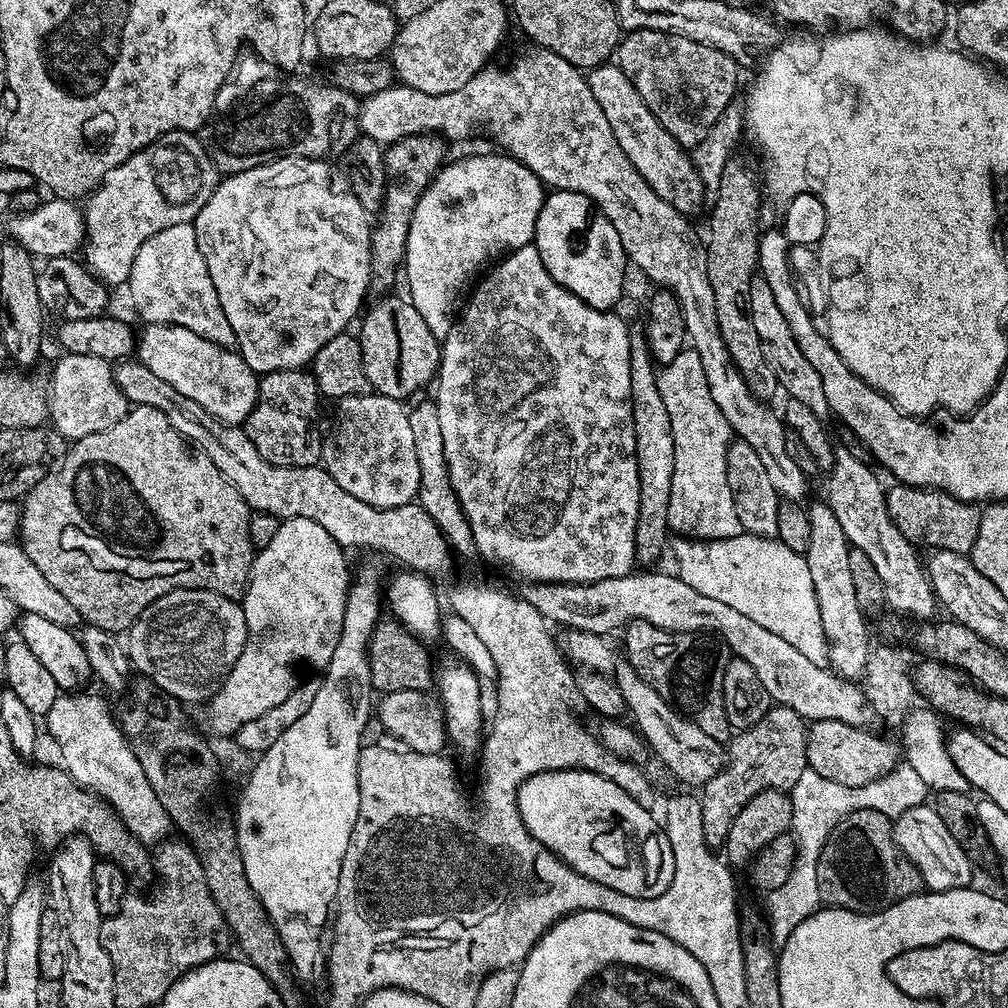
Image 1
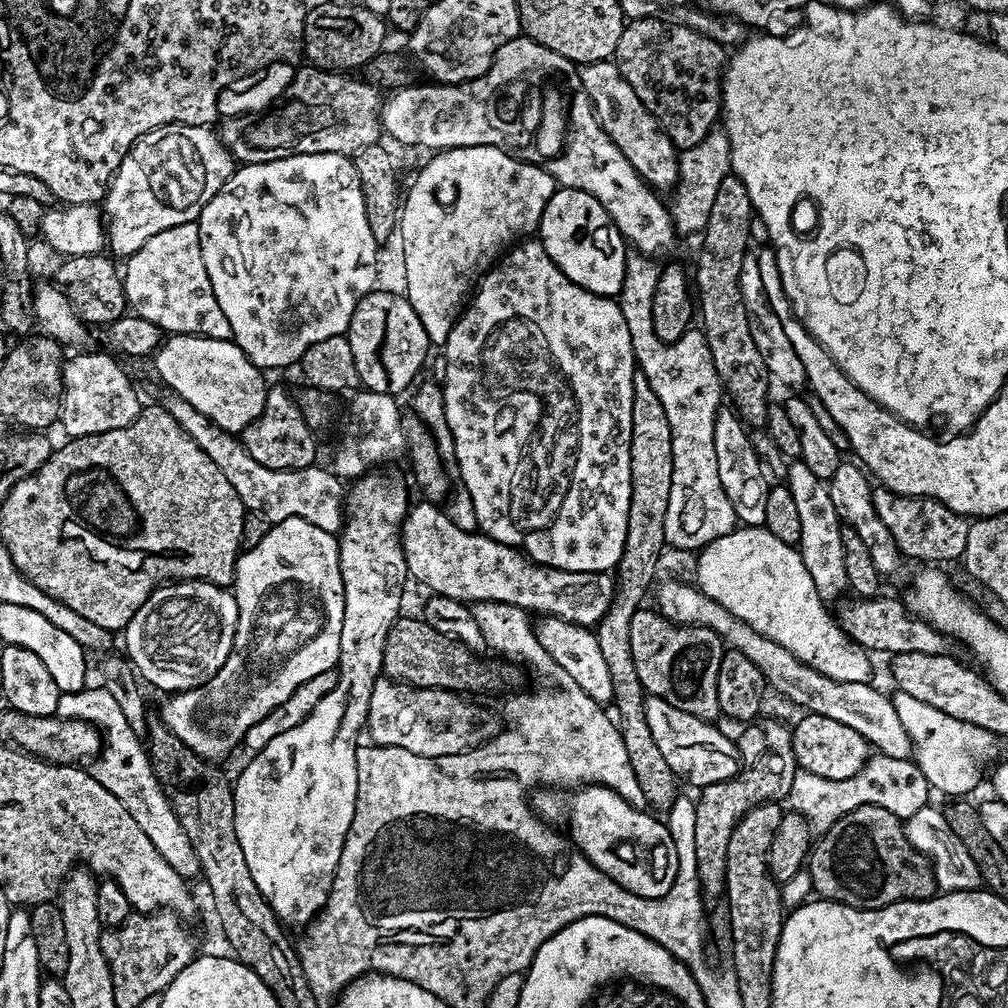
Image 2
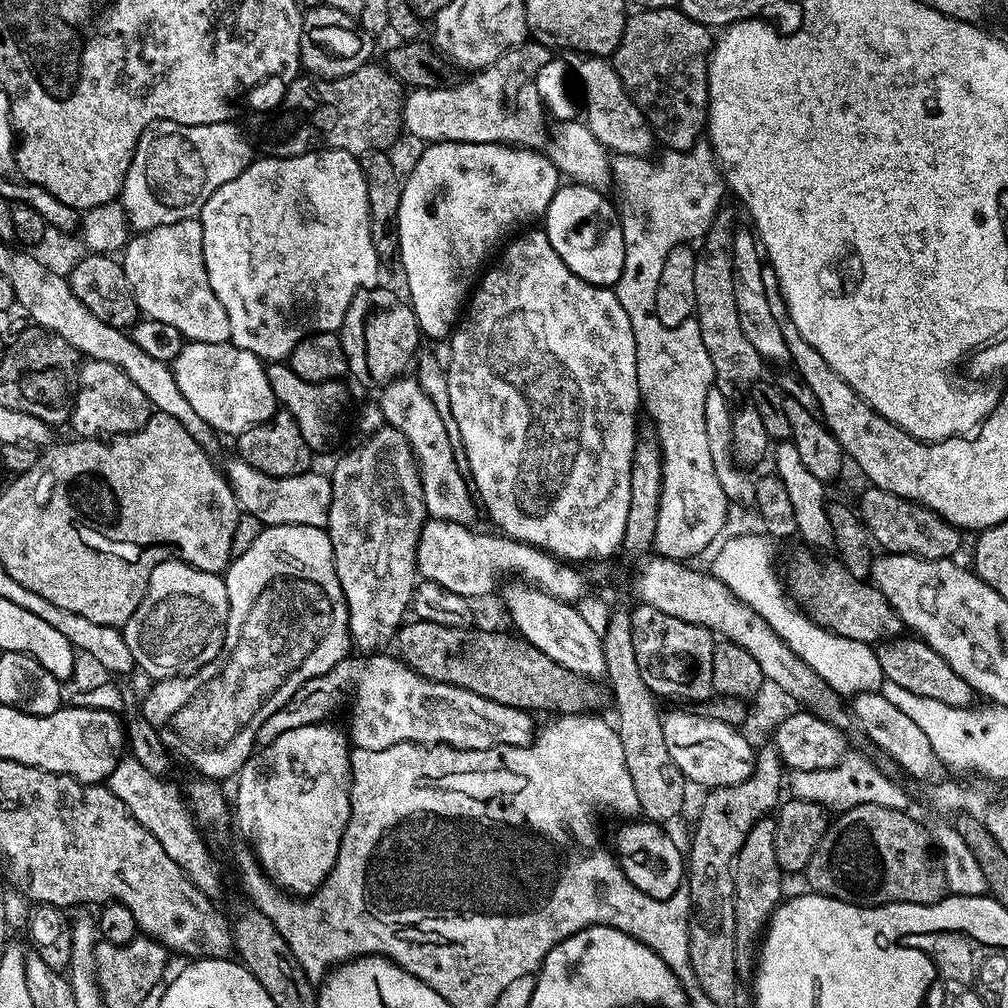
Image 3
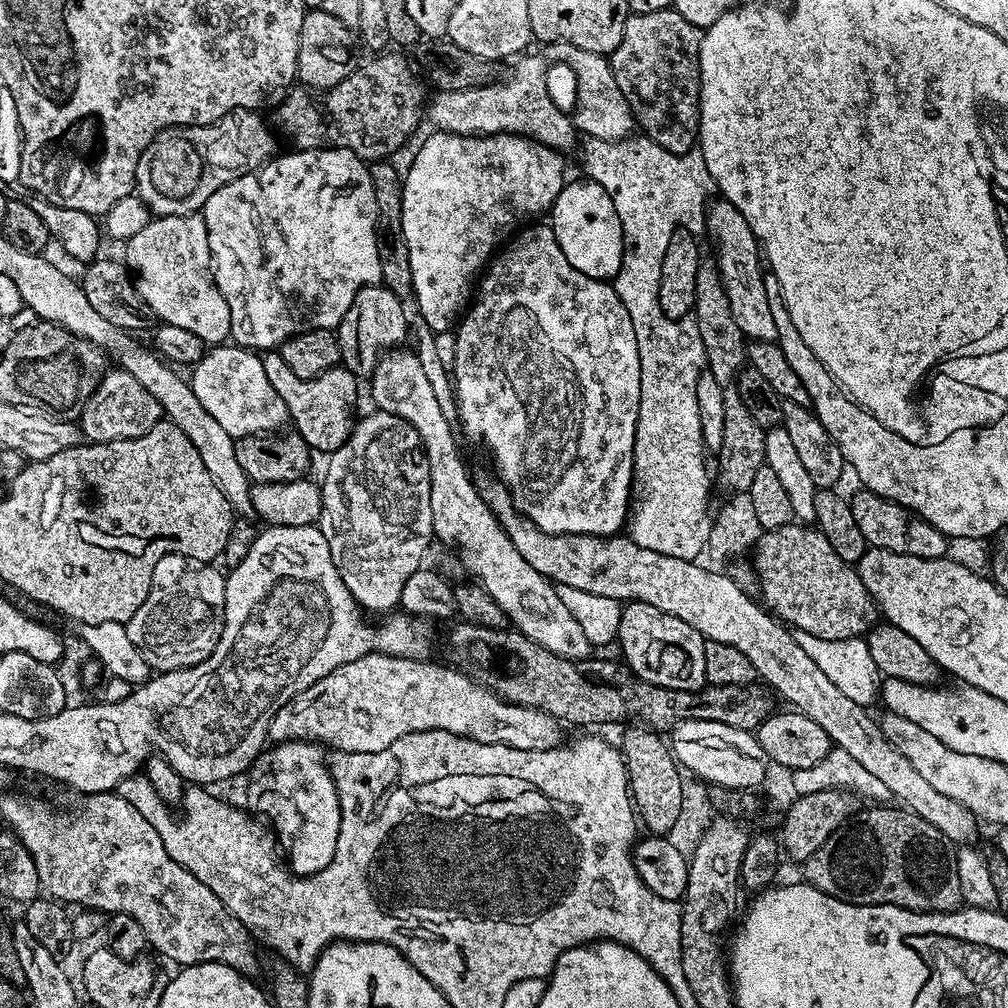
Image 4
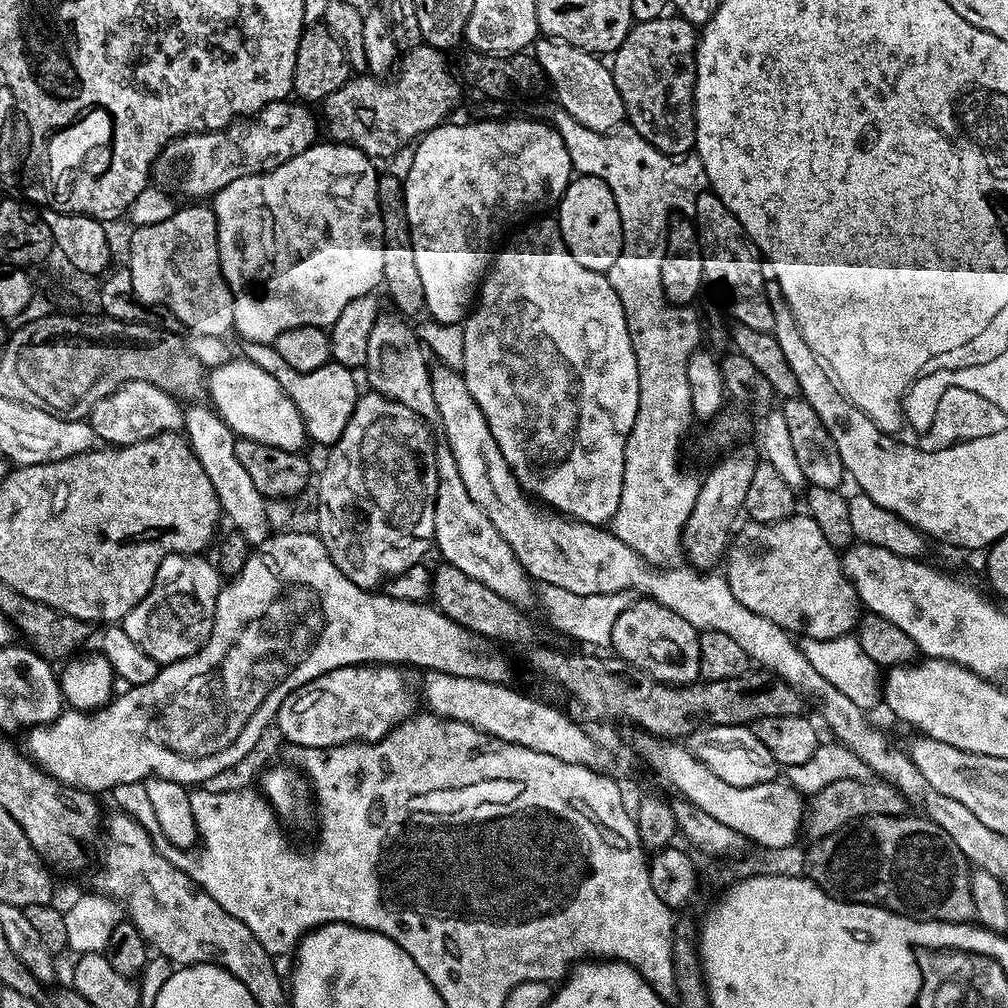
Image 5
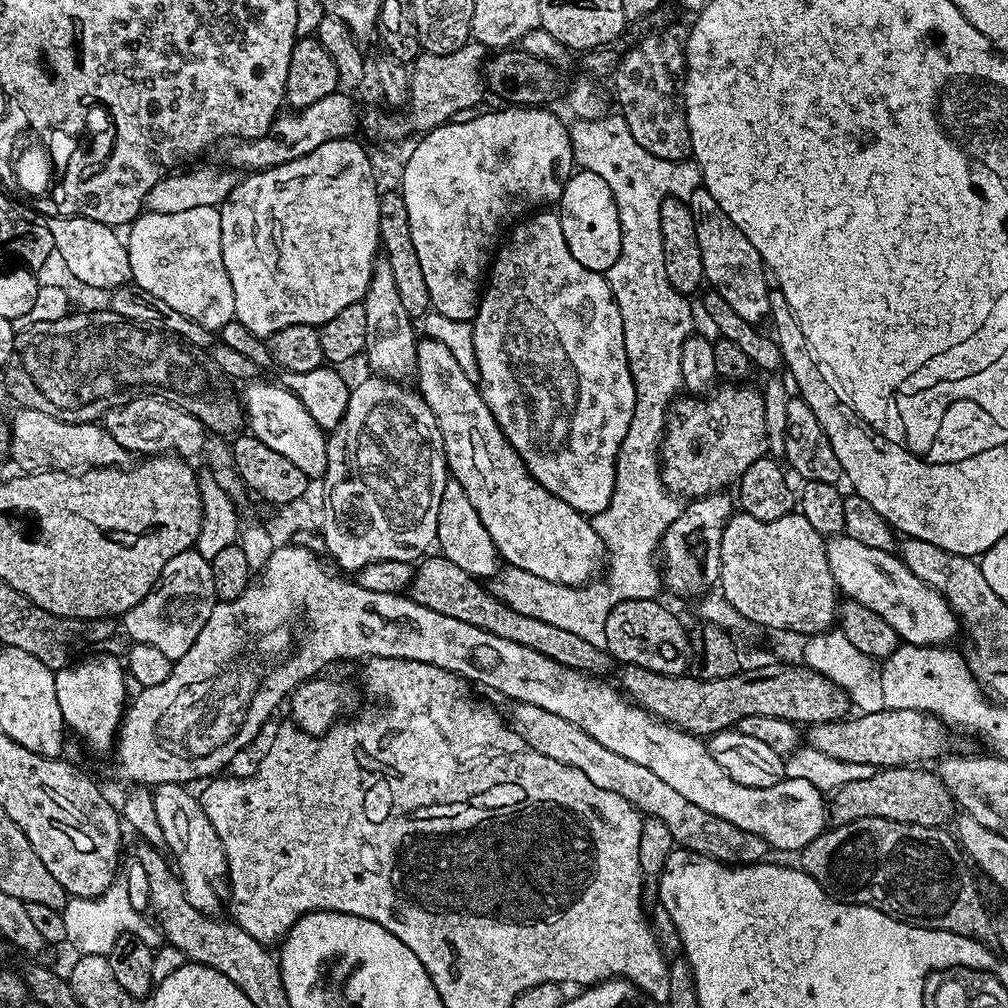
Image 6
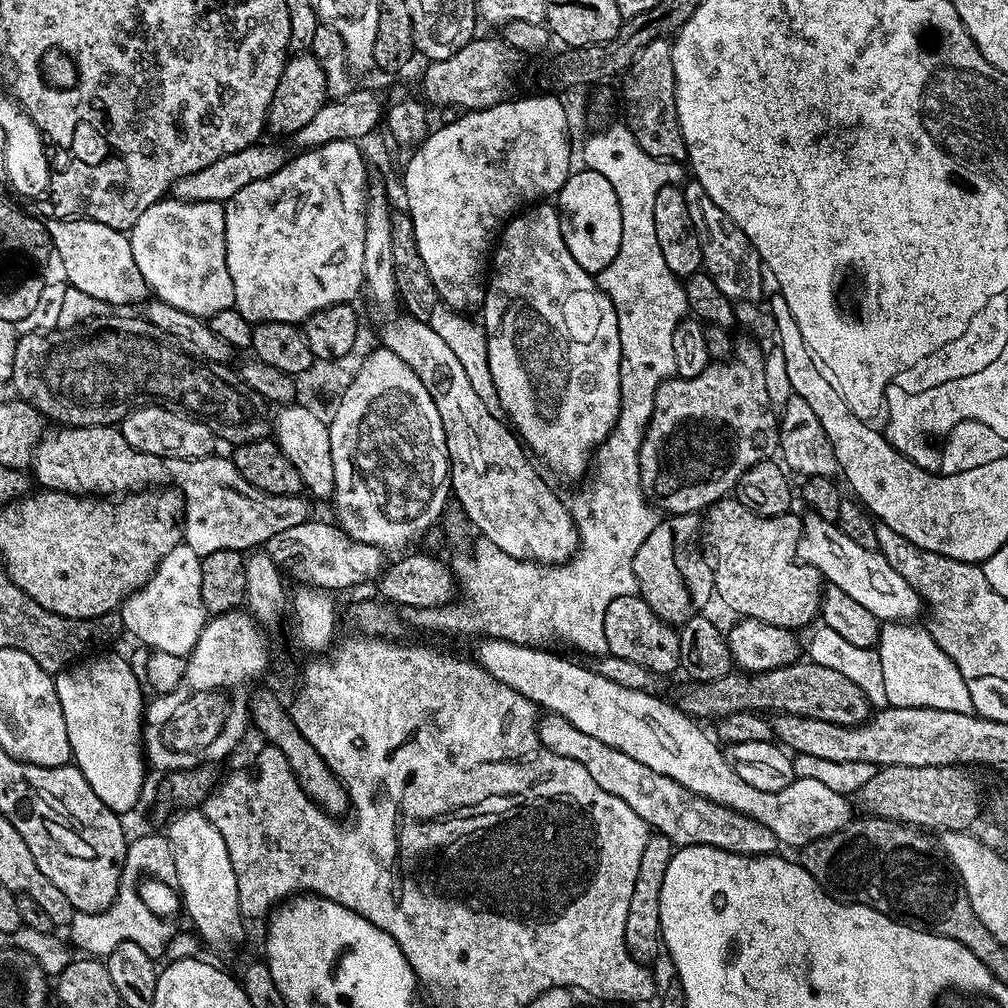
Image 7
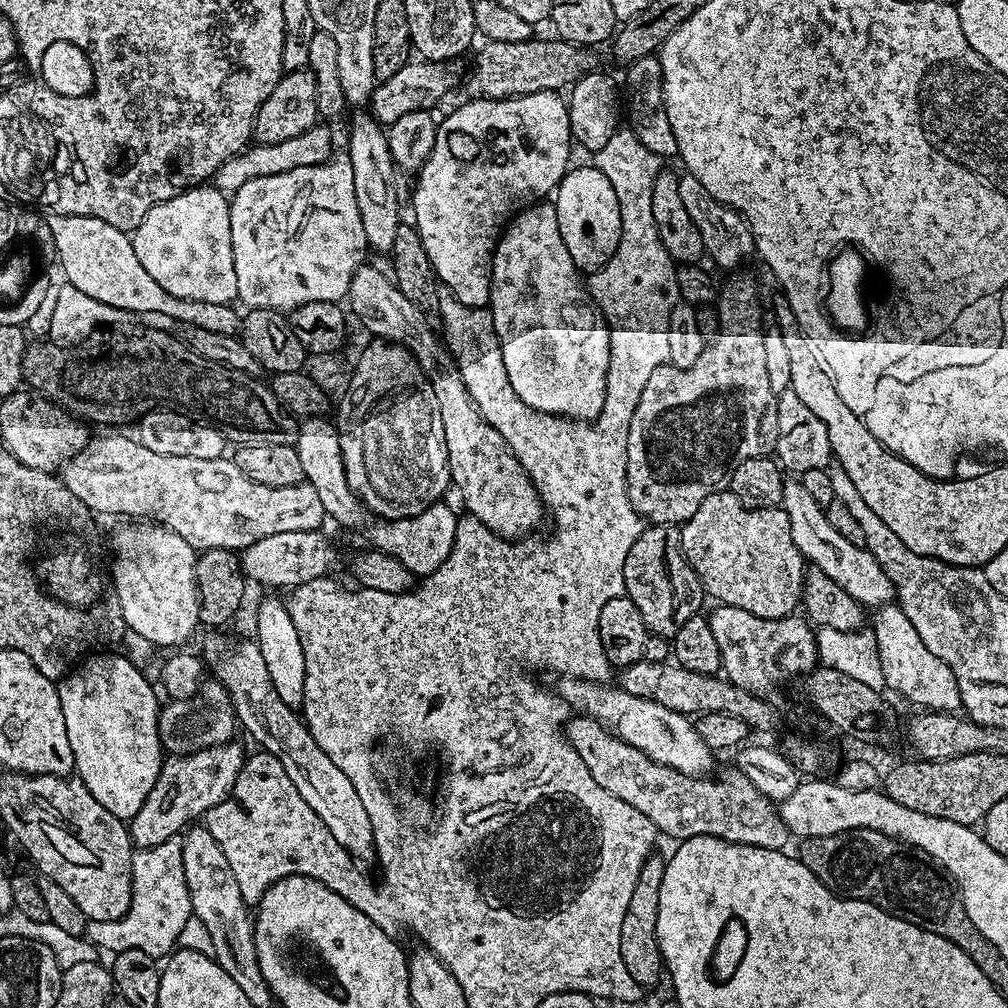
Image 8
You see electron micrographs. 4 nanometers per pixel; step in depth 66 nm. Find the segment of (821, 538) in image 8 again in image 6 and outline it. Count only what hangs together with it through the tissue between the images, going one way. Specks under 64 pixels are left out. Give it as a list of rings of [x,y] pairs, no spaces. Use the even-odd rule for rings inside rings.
[[[843,534],[827,537],[825,548],[837,589],[847,599],[862,602],[862,606],[870,606],[874,614],[886,618],[903,643],[944,646],[958,632],[958,618],[944,595],[912,573],[899,555],[862,546],[862,542]]]

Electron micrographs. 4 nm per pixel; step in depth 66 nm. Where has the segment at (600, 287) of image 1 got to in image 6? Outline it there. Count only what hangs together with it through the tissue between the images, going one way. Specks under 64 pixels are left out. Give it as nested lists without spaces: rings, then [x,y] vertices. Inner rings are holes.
[[[573,171],[560,195],[558,215],[570,254],[574,254],[582,266],[601,274],[607,273],[620,253],[620,219],[616,199],[610,186],[606,186],[606,178],[598,178],[593,172]]]

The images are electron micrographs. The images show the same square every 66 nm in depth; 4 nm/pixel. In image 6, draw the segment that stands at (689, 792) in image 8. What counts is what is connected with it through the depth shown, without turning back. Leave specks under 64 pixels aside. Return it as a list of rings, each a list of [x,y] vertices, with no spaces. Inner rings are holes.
[[[516,704],[510,715],[511,727],[526,741],[538,754],[546,754],[546,758],[554,758],[554,762],[562,762],[582,770],[594,786],[602,786],[602,790],[610,790],[626,802],[636,807],[637,812],[644,816],[653,816],[670,829],[681,849],[697,852],[720,860],[723,864],[758,864],[769,855],[767,842],[758,834],[750,834],[746,830],[738,830],[734,822],[726,822],[726,818],[718,818],[714,814],[706,814],[702,806],[694,806],[687,798],[682,798],[678,790],[673,790],[658,774],[646,770],[646,766],[638,766],[638,762],[630,762],[630,758],[622,758],[622,754],[614,754],[614,750],[606,750],[602,742],[590,738],[578,726],[566,722],[558,714],[550,714],[550,710],[542,710],[542,706]]]

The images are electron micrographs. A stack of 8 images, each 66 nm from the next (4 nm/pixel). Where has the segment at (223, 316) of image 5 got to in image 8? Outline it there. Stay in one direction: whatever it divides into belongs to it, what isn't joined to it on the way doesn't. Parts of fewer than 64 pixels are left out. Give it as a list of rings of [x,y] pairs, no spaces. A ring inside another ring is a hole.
[[[185,188],[174,198],[154,205],[131,233],[131,238],[138,262],[146,266],[150,278],[154,278],[162,290],[194,302],[232,304],[237,299],[238,274],[234,274],[234,246],[230,238],[230,200],[219,188]]]

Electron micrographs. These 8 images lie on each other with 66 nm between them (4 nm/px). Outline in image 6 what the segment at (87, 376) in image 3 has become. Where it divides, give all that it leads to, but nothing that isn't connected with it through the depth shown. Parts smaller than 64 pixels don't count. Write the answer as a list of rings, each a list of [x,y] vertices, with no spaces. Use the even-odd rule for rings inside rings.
[[[133,396],[130,402],[126,402],[120,408],[112,408],[102,418],[102,427],[109,432],[118,442],[118,446],[125,448],[129,454],[175,454],[185,458],[193,458],[204,448],[204,436],[206,429],[202,421],[191,416],[185,408],[179,408],[168,400],[162,400],[158,396]]]

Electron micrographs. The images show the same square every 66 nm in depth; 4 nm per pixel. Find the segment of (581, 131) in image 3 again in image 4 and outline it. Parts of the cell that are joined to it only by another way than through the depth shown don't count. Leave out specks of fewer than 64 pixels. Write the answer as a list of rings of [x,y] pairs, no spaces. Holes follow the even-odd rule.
[[[508,74],[486,86],[439,92],[433,97],[429,101],[426,116],[439,131],[460,135],[510,133],[529,136],[559,152],[566,152],[575,138],[578,138],[573,119],[552,102],[546,85],[546,74],[534,74],[522,82]]]

